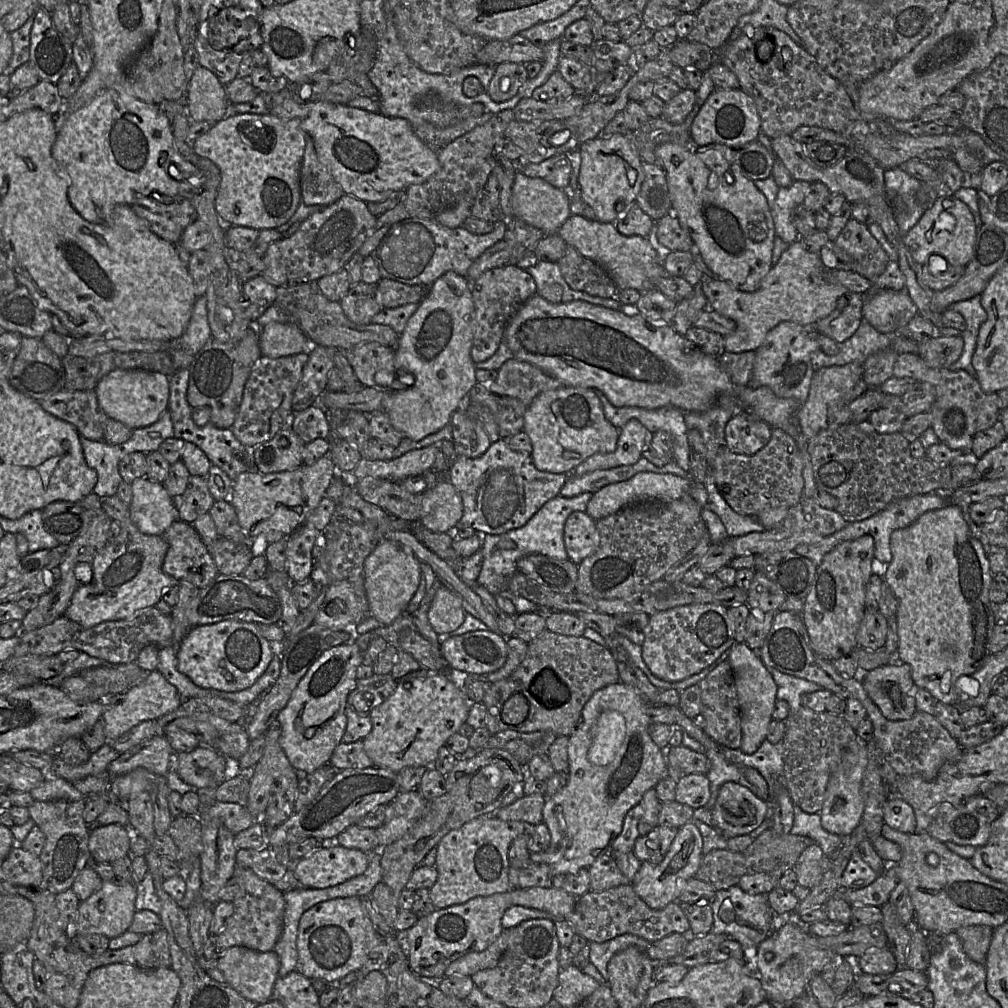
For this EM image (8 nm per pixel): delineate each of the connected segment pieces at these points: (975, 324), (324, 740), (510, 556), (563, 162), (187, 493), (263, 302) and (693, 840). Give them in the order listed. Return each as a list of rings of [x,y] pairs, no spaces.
[[[976,295],[972,298],[952,303],[948,309],[961,314],[966,323],[966,328],[961,333],[964,342],[963,350],[960,357],[948,369],[951,371],[964,370],[976,378],[971,358],[975,351],[979,328],[987,318],[987,314],[981,306],[981,296]]]
[[[355,643],[342,644],[326,650],[310,666],[292,692],[285,707],[278,713],[276,721],[281,729],[279,744],[289,763],[299,775],[311,773],[328,764],[334,749],[342,742],[347,723],[345,715],[347,698],[356,688],[356,671],[361,664],[362,652]]]
[[[585,492],[572,498],[560,494],[547,501],[522,527],[498,535],[477,533],[482,538],[482,568],[476,584],[485,587],[492,595],[508,591],[511,577],[518,571],[517,562],[528,554],[541,554],[557,560],[567,560],[564,543],[564,525],[569,515],[575,511],[585,512],[593,493]]]
[[[560,154],[540,163],[529,163],[520,170],[528,177],[541,178],[555,188],[564,189],[569,185],[572,165],[567,154]]]
[[[190,475],[186,489],[176,501],[178,518],[180,521],[191,524],[199,516],[209,512],[215,502],[211,495],[206,477]]]
[[[262,275],[245,281],[243,299],[247,302],[247,317],[254,323],[275,301],[277,287],[268,283]]]
[[[690,821],[679,828],[664,859],[658,864],[642,862],[630,883],[635,893],[650,908],[663,909],[670,902],[678,900],[686,882],[695,877],[702,857],[702,836],[694,822]]]

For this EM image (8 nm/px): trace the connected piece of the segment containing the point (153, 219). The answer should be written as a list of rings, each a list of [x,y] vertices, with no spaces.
[[[140,205],[131,206],[133,212],[145,220],[150,230],[158,237],[176,245],[185,228],[192,222],[189,214],[166,215],[154,213]]]

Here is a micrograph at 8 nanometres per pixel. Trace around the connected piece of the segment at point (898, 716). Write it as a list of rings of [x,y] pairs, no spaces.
[[[893,660],[859,676],[864,690],[883,716],[891,721],[908,720],[916,712],[915,684],[911,668]]]

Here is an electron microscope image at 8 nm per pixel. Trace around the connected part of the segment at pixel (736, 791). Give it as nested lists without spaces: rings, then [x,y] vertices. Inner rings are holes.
[[[724,783],[712,809],[713,826],[725,838],[749,835],[769,817],[770,800],[758,798],[747,787]]]

